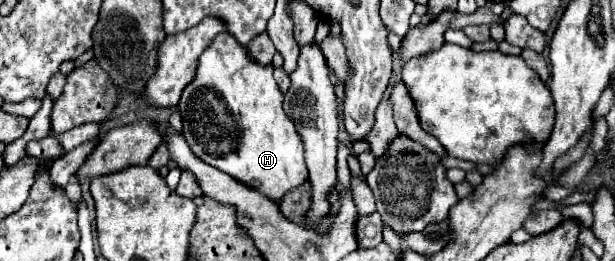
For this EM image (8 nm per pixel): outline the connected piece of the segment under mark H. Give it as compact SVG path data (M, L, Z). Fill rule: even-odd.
M220 34L202 52L196 68L196 78L184 88L178 102L178 112L182 114L184 122L182 136L188 140L188 146L200 160L212 164L214 168L220 168L246 186L256 188L270 200L280 202L288 190L300 186L308 178L308 170L304 162L304 144L282 108L282 92L278 90L272 72L272 64L264 66L252 60L248 50L232 34Z

